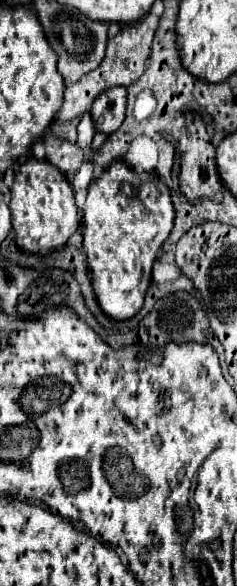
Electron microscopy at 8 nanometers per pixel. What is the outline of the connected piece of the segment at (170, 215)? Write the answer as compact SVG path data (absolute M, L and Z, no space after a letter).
M114 161L98 181L88 187L86 207L84 207L84 251L90 269L92 289L100 309L114 321L132 319L144 305L146 289L152 281L152 265L174 227L174 207L170 199L170 189L158 179L156 173L136 173L124 161Z

